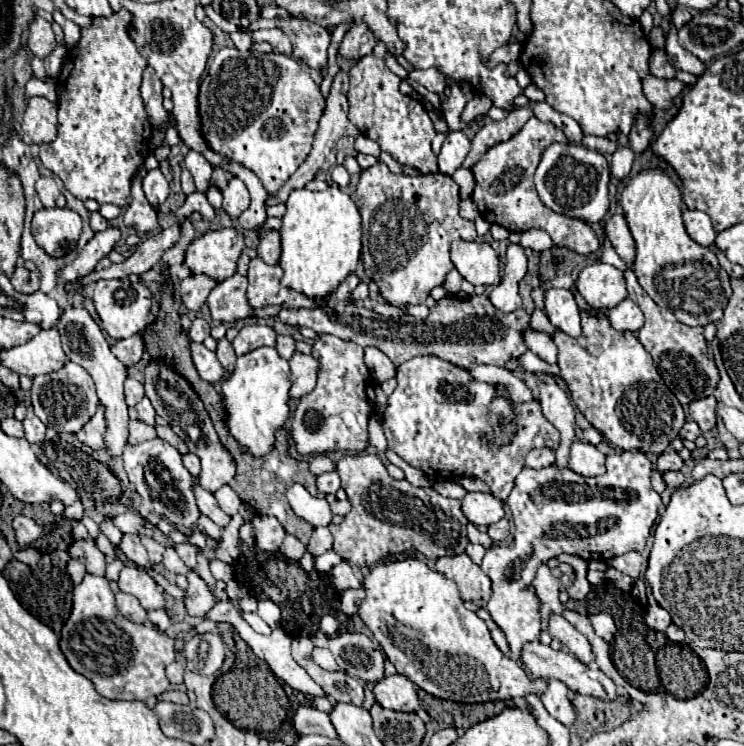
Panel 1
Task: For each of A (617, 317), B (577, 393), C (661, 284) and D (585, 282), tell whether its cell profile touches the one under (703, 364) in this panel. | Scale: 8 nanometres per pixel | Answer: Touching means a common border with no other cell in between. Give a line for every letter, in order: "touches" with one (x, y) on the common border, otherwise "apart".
A: touches (639, 309)
B: touches (657, 370)
C: touches (659, 305)
D: touches (625, 283)

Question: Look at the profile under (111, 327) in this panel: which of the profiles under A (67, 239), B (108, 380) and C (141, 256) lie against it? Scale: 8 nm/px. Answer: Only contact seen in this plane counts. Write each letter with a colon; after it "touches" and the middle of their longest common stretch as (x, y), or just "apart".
A: apart
B: touches (101, 329)
C: touches (110, 278)

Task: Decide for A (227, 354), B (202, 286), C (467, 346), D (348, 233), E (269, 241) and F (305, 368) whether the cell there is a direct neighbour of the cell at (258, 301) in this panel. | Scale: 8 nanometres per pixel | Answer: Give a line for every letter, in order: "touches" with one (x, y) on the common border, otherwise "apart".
A: apart
B: apart
C: touches (305, 307)
D: touches (295, 289)
E: touches (265, 261)
F: apart

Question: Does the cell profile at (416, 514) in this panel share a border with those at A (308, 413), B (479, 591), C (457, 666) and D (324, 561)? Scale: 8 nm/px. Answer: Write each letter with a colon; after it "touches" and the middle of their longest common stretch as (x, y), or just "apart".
A: touches (358, 451)
B: touches (448, 556)
C: touches (416, 555)
D: touches (337, 553)

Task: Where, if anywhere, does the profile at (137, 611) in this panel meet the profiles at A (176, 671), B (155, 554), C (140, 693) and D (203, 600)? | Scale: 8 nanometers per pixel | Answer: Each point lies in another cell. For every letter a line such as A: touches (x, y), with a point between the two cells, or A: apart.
A: apart
B: apart
C: touches (125, 616)
D: apart

